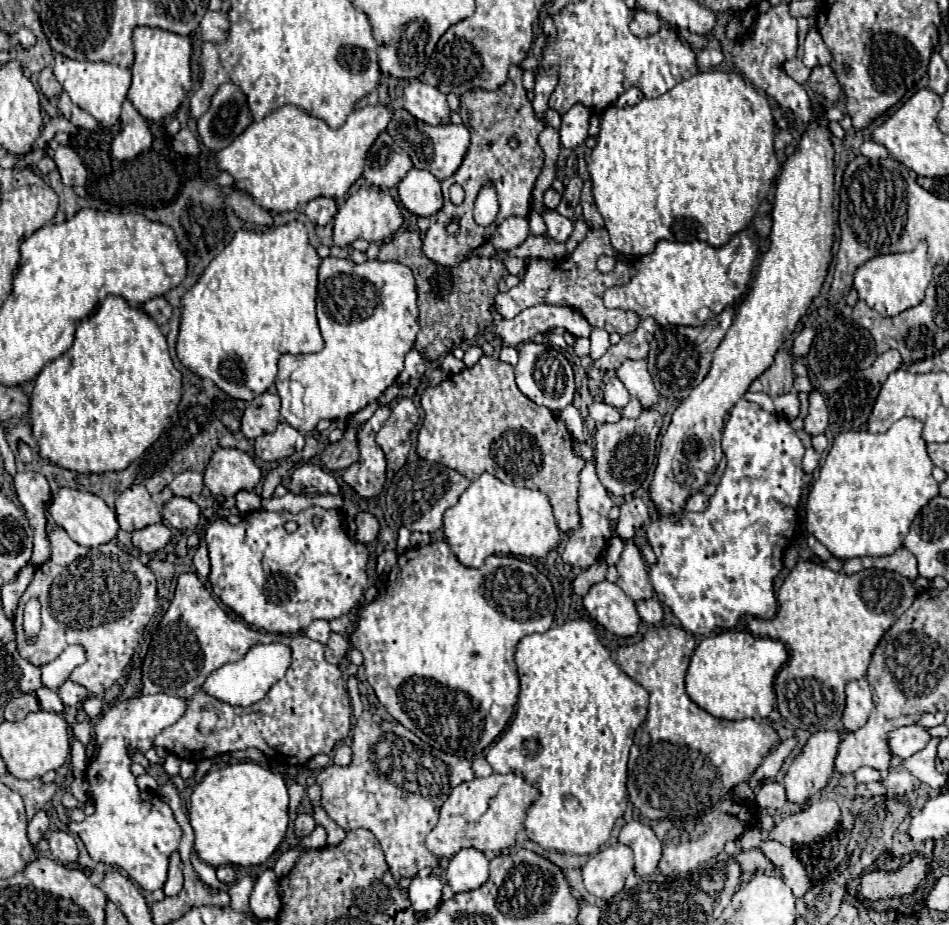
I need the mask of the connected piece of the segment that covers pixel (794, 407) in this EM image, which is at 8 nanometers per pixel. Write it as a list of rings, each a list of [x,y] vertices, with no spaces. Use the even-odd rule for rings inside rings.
[[[792,390],[788,394],[782,394],[782,396],[776,396],[774,398],[774,408],[780,416],[784,416],[786,420],[794,420],[798,416],[798,410],[800,410],[800,402],[798,402],[798,392]]]

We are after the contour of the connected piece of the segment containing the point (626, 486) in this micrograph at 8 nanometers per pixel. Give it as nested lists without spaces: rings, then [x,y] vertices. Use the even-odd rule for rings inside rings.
[[[644,408],[638,418],[622,418],[616,424],[600,424],[594,434],[596,442],[596,472],[604,488],[618,496],[632,496],[648,476],[650,466],[656,458],[656,438],[662,426],[662,416],[656,408]]]

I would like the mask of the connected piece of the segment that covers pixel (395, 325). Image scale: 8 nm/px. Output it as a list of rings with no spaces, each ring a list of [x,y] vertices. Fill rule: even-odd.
[[[332,256],[324,258],[318,270],[316,298],[316,314],[324,338],[324,348],[318,354],[284,354],[280,358],[276,390],[282,400],[282,418],[292,428],[306,434],[314,430],[322,418],[344,420],[374,402],[402,372],[404,356],[414,346],[420,326],[418,316],[412,314],[408,306],[418,306],[416,298],[418,294],[414,274],[400,262],[368,260],[364,264],[354,264],[352,260],[340,260]]]

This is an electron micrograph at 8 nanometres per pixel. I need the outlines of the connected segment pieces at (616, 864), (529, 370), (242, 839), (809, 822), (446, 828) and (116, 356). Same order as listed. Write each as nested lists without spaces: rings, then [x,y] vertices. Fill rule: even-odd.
[[[616,844],[616,848],[606,846],[594,854],[582,868],[584,886],[590,894],[610,900],[624,888],[626,876],[634,870],[632,848]]]
[[[526,342],[518,346],[518,352],[520,352],[520,360],[516,364],[516,384],[530,400],[550,408],[556,414],[564,410],[568,404],[572,404],[574,392],[576,392],[574,372],[562,352],[556,352],[554,348],[548,348],[536,342]]]
[[[240,762],[226,766],[222,770],[210,772],[202,778],[202,782],[194,788],[190,796],[190,824],[194,828],[196,840],[194,850],[198,852],[200,860],[218,868],[226,864],[240,864],[240,866],[254,866],[266,862],[278,844],[284,840],[288,828],[288,792],[286,782],[280,774],[264,770],[256,762]]]
[[[824,798],[808,804],[798,814],[780,820],[772,828],[768,838],[774,838],[784,846],[794,848],[830,836],[840,826],[840,822],[842,822],[840,806],[834,800]]]
[[[490,774],[488,778],[474,778],[470,782],[462,782],[460,786],[456,786],[450,792],[446,802],[442,804],[438,824],[426,836],[426,846],[438,860],[452,858],[458,850],[470,848],[470,846],[480,852],[500,854],[502,850],[516,844],[516,834],[524,828],[524,812],[526,812],[528,804],[532,804],[532,800],[536,800],[536,796],[538,796],[538,792],[530,784],[526,784],[524,778],[518,774]]]
[[[108,296],[92,316],[78,324],[72,348],[38,374],[30,396],[32,436],[40,448],[40,456],[60,468],[78,474],[124,470],[158,440],[170,416],[176,412],[180,396],[182,374],[170,360],[166,336],[158,324],[148,320],[140,308],[128,306],[118,296]]]

